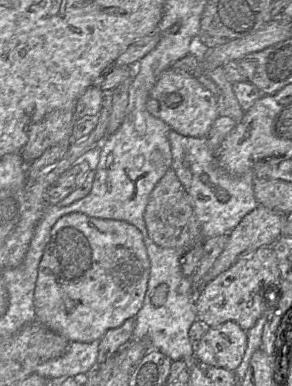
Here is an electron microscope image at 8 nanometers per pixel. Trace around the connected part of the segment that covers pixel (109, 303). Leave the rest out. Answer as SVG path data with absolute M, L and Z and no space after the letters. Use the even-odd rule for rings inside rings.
M82 213L64 215L52 227L39 263L34 290L35 321L70 343L100 341L109 330L119 328L126 320L136 317L144 304L149 276L150 260L142 234L135 226Z

